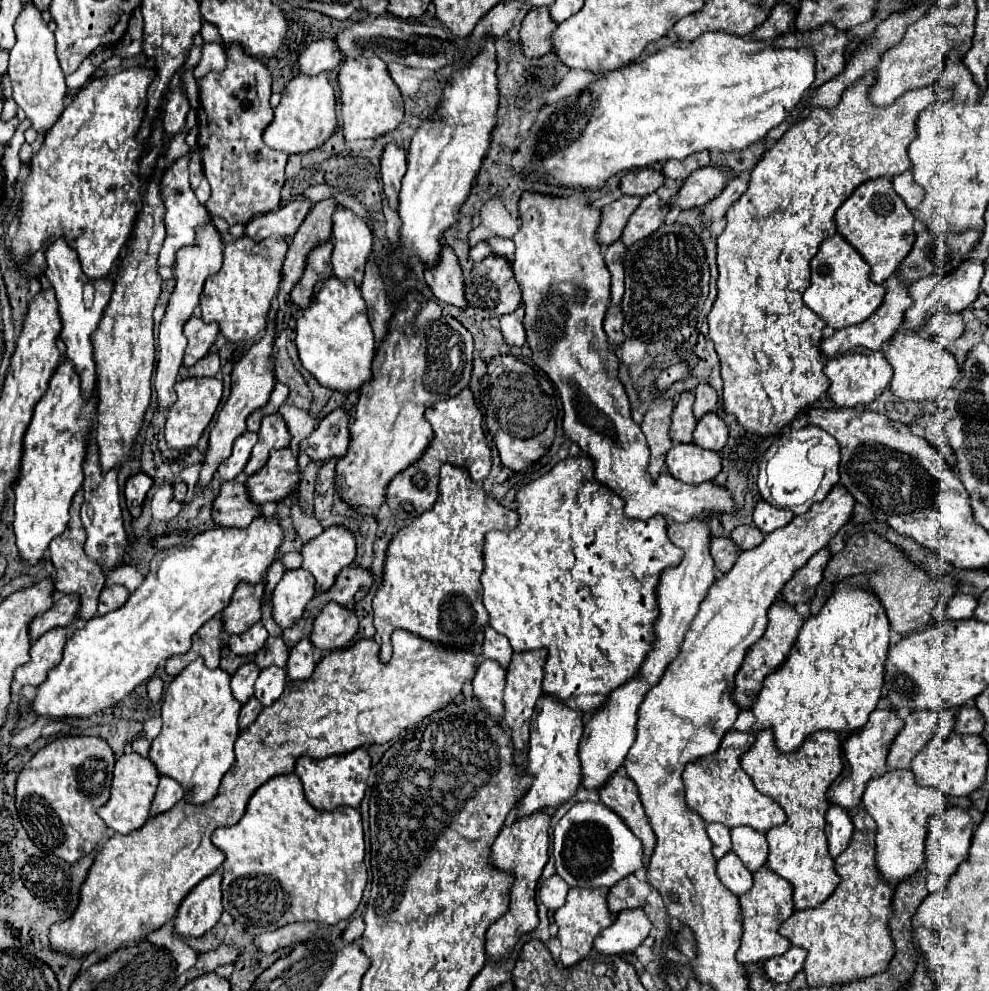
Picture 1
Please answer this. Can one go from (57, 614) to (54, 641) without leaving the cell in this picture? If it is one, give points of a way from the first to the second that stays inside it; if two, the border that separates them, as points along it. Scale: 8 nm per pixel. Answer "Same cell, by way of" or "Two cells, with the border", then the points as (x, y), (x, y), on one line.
Two cells, with the border (32, 643), (36, 642), (43, 634), (45, 634), (45, 632), (48, 632), (53, 628), (65, 627)

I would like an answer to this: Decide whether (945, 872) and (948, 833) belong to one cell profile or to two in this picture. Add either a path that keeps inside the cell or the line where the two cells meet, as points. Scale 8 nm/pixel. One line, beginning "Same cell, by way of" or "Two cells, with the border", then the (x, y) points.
Same cell, by way of (944, 869)

